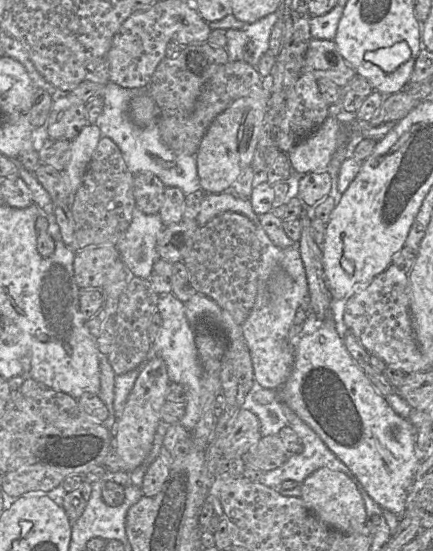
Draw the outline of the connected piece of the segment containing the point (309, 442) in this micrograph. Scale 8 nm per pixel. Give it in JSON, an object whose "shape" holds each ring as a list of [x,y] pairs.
{"shape":[[[281,400],[283,413],[288,425],[292,428],[303,443],[303,452],[288,458],[280,467],[262,474],[259,483],[269,488],[280,488],[282,482],[292,480],[302,484],[304,480],[320,468],[344,473],[350,479],[357,478],[325,445],[320,437],[285,403]]]}

